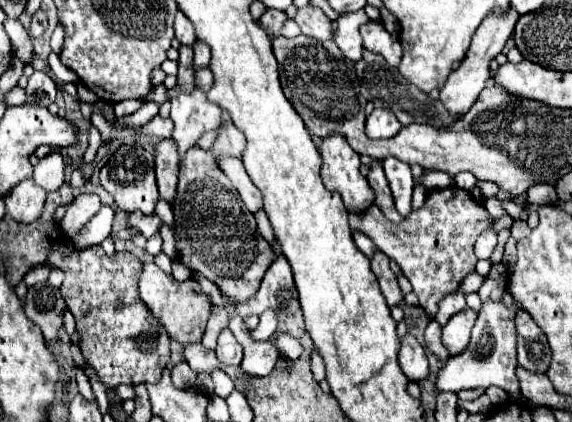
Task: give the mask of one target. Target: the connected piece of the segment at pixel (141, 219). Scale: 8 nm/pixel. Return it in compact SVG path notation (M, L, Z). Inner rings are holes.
M140 211L128 213L128 227L138 229L144 237L152 237L152 233L158 231L160 223L162 223L162 221L160 221L156 215L144 215L144 213L140 213Z

